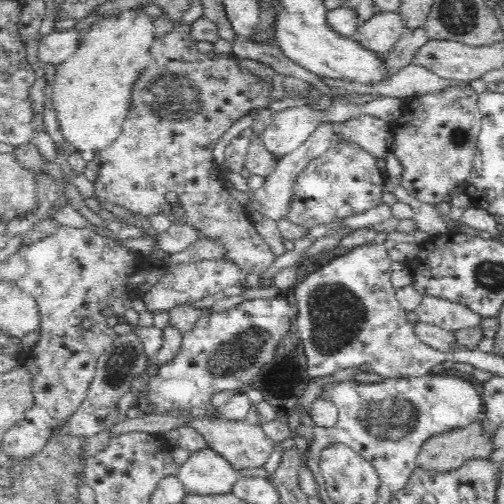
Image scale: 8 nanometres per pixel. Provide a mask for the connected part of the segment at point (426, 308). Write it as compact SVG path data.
M434 296L422 297L414 312L420 322L452 333L461 328L481 327L484 322L484 317L471 312L467 307Z

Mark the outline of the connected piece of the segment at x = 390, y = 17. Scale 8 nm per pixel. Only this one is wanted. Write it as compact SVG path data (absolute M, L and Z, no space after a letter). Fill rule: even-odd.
M399 10L380 11L362 22L353 38L381 54L386 54L394 48L405 30Z

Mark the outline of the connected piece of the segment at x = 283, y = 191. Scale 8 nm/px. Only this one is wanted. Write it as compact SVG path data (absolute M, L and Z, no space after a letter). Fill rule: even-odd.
M325 123L295 151L284 155L284 158L278 162L276 170L265 178L264 186L256 189L258 199L264 203L266 216L275 221L283 219L283 214L287 211L285 204L291 197L291 188L295 177L315 157L320 156L330 146L332 140L334 138L331 135L331 124Z

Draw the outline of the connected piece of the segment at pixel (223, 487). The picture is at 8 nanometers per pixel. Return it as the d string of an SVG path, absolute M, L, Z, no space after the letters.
M206 448L191 453L176 477L187 495L212 496L232 492L239 475L230 463Z

